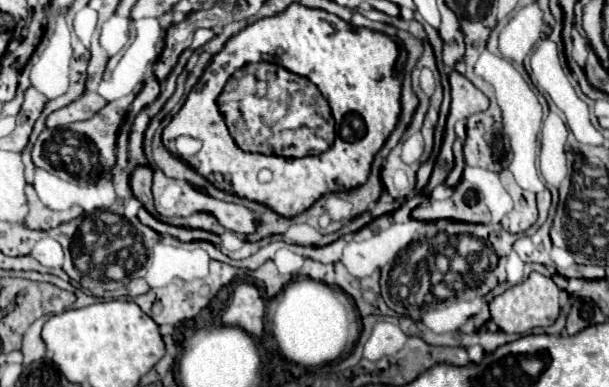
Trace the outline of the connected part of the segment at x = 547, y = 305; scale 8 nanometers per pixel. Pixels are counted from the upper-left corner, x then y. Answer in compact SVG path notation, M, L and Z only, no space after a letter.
M530 273L530 277L524 283L494 297L490 303L490 313L492 321L506 333L524 335L534 327L548 327L556 321L560 313L560 289L550 277L544 277L540 273Z

